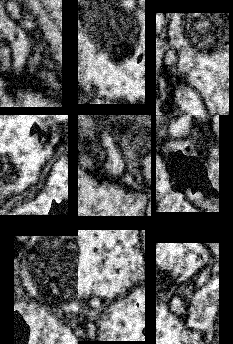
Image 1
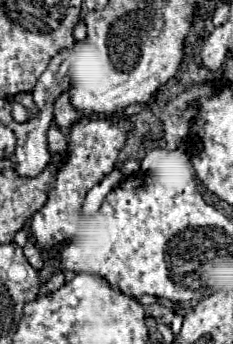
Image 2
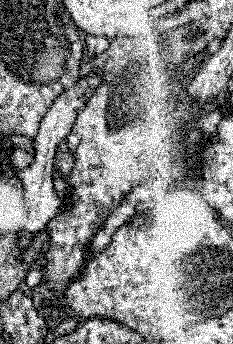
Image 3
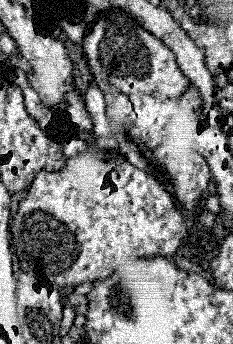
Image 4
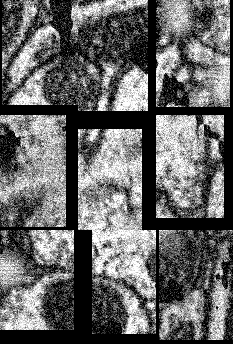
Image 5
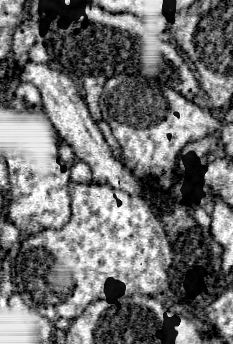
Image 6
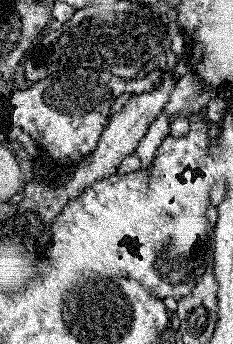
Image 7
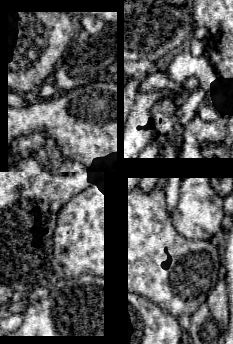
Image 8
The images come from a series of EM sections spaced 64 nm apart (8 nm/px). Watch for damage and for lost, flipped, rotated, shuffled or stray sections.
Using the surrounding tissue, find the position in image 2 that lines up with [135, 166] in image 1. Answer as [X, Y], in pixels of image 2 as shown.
[109, 170]

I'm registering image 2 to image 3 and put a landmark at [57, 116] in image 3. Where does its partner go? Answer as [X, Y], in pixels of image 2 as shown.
[54, 70]

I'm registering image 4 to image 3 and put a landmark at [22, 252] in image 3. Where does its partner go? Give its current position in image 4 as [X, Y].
[230, 188]

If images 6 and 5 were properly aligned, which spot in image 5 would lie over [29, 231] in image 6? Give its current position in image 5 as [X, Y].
[173, 213]

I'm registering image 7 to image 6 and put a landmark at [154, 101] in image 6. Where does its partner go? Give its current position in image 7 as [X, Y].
[62, 89]

